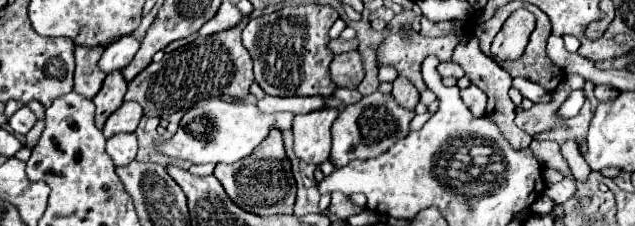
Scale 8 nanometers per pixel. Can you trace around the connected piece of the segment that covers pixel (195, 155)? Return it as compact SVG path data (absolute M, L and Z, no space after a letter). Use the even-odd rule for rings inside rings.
M208 98L194 108L190 108L184 118L180 120L180 128L176 136L158 146L160 152L172 158L184 158L194 164L208 164L208 162L224 162L232 164L248 156L268 134L272 128L290 130L294 114L279 112L279 114L264 114L258 110L256 102L250 100L222 100L222 98ZM192 122L194 122L194 136L192 136Z

